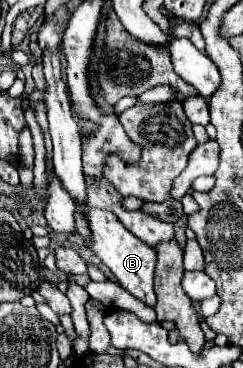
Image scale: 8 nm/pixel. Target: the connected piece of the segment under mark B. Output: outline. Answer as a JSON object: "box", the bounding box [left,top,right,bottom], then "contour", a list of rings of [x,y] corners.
{"box":[86,207,156,307],"contour":[[[88,207],[86,209],[86,219],[90,223],[90,229],[94,233],[94,249],[102,263],[112,271],[116,281],[136,299],[146,303],[148,307],[156,305],[156,295],[154,295],[154,265],[156,265],[156,249],[142,243],[138,237],[134,237],[120,221],[114,217],[112,211]]]}

